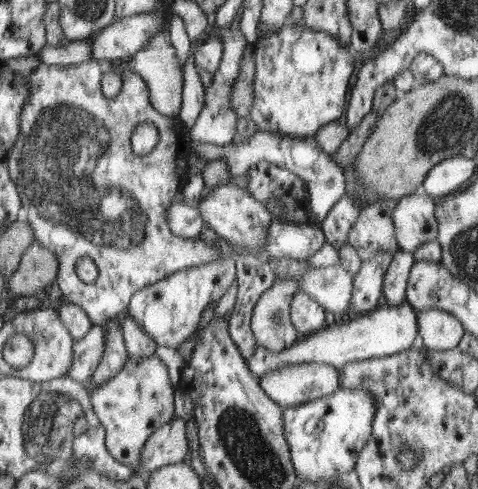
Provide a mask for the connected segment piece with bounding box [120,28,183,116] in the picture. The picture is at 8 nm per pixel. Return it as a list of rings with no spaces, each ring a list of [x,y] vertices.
[[[166,28],[156,32],[156,36],[148,42],[148,47],[142,48],[134,56],[120,61],[122,67],[130,68],[130,72],[138,74],[147,81],[150,89],[150,100],[156,111],[164,116],[178,115],[183,106],[183,69],[180,68],[179,54],[172,44]]]

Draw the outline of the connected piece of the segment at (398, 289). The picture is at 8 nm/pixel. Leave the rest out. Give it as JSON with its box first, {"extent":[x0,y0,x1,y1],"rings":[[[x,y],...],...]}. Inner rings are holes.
{"extent":[384,250,413,306],"rings":[[[398,250],[385,276],[384,298],[392,306],[400,306],[407,298],[407,281],[413,266],[413,254]]]}

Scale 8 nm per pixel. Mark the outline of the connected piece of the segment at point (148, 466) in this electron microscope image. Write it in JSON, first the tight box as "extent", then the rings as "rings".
{"extent":[140,417,188,472],"rings":[[[180,417],[163,424],[147,440],[143,452],[140,452],[140,465],[143,472],[150,472],[171,464],[182,463],[188,454],[186,439],[186,421]]]}

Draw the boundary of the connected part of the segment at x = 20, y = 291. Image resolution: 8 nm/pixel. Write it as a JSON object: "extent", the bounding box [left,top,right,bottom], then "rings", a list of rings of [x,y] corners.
{"extent":[6,241,59,297],"rings":[[[35,241],[22,255],[18,269],[6,282],[7,291],[14,297],[38,295],[55,282],[59,271],[56,255],[42,249]]]}

